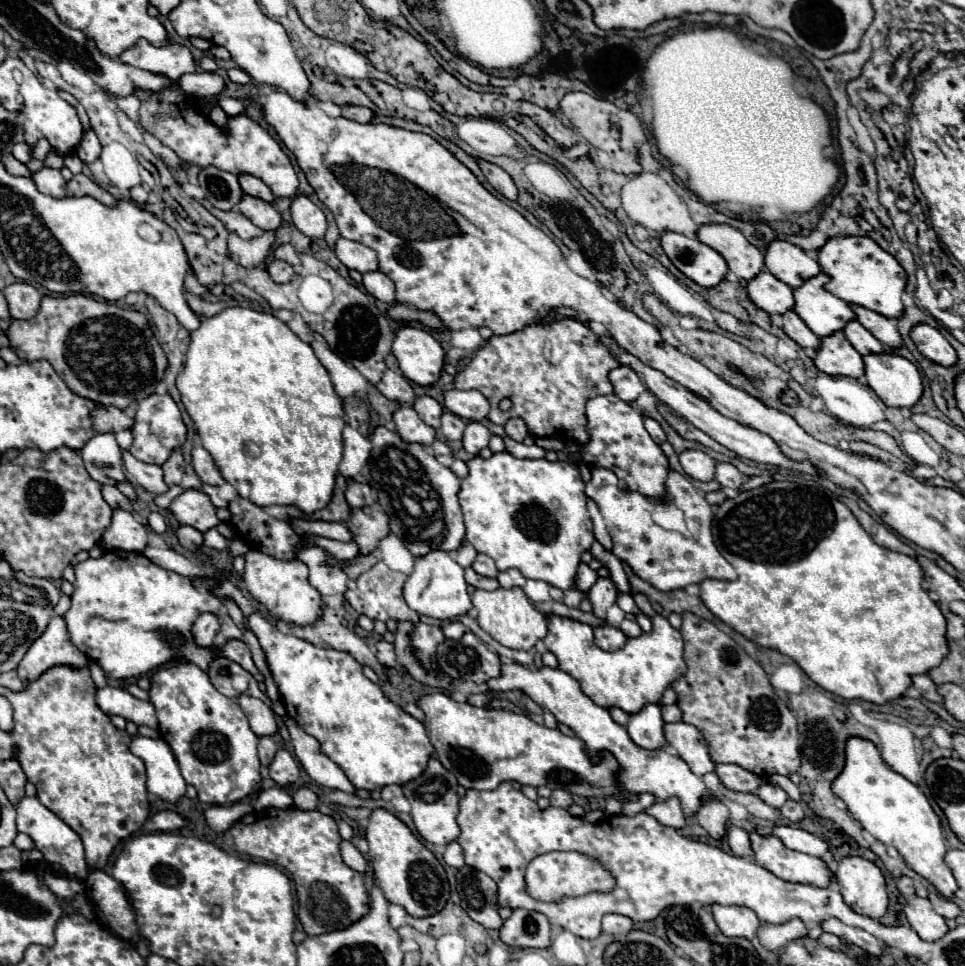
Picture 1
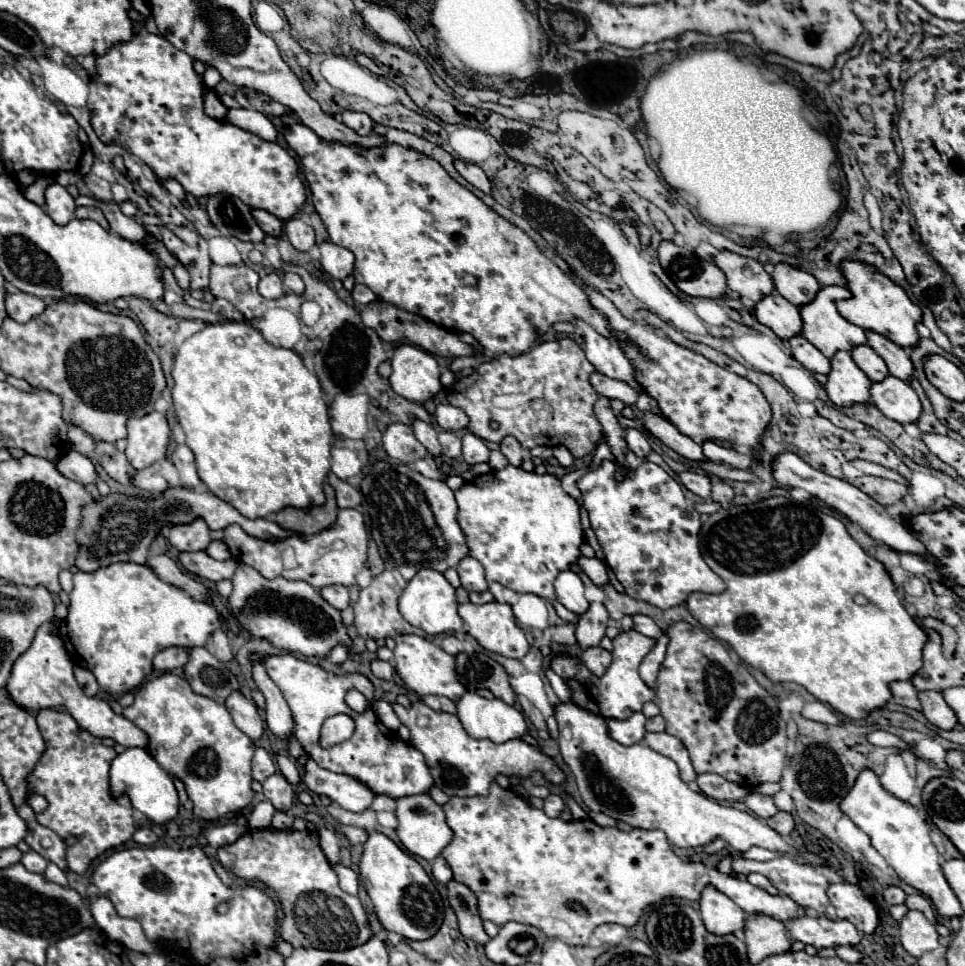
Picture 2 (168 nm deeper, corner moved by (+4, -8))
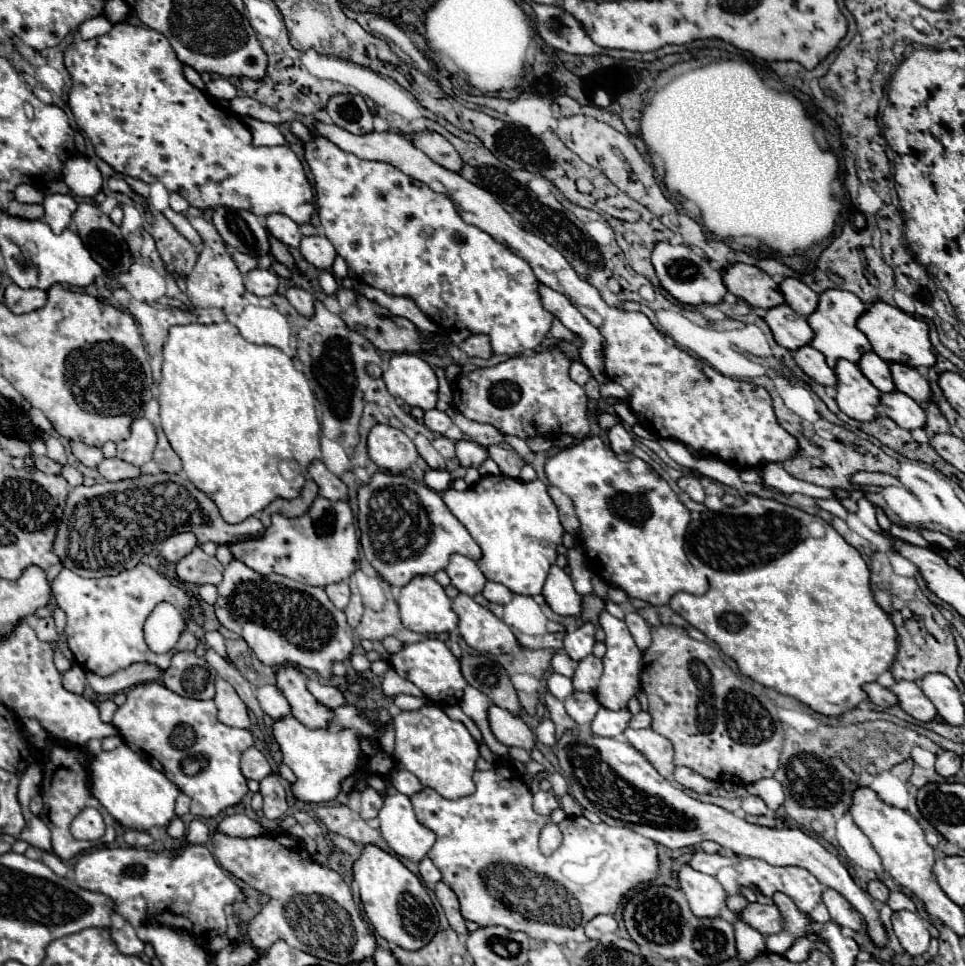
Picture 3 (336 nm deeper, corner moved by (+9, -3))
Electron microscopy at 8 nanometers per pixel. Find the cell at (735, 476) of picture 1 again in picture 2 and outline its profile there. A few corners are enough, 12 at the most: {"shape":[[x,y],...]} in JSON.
{"shape":[[722,480],[712,486],[714,502],[732,502],[734,490]]}

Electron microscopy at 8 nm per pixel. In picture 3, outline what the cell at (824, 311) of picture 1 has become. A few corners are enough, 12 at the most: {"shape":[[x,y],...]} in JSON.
{"shape":[[827,289],[807,317],[811,347],[833,369],[871,351],[857,329],[867,305],[853,293]]}

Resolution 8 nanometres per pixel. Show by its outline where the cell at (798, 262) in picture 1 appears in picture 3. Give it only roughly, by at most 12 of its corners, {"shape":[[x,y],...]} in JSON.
{"shape":[[785,277],[779,289],[799,315],[815,311],[819,295],[803,281]]}

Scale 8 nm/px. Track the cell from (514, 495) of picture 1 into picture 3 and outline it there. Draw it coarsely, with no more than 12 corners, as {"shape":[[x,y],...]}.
{"shape":[[483,475],[441,493],[477,567],[539,595],[563,541],[539,479]]}

